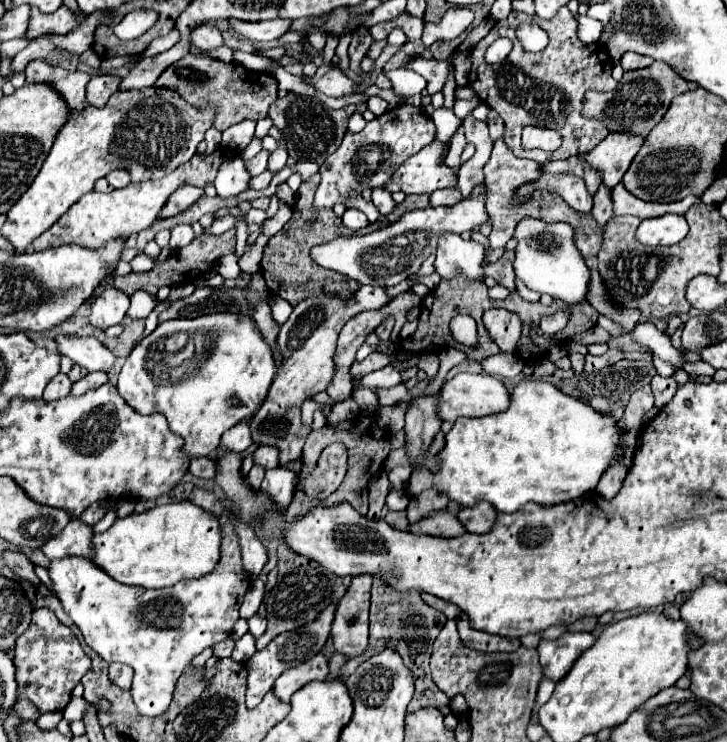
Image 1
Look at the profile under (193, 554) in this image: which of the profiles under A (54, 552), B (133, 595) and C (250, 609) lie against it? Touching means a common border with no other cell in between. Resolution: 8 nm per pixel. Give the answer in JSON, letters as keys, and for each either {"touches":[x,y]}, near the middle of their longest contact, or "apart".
{"A":{"touches":[94,545]},"B":{"touches":[180,580]},"C":"apart"}

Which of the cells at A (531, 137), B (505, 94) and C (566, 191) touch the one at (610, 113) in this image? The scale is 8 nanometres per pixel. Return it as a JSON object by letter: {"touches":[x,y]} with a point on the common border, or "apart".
{"A":"apart","B":{"touches":[594,116]},"C":"apart"}

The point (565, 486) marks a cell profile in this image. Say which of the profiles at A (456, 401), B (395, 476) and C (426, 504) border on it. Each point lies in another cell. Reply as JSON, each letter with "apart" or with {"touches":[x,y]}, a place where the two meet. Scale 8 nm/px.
{"A":{"touches":[483,416]},"B":{"touches":[409,477]},"C":{"touches":[437,492]}}

